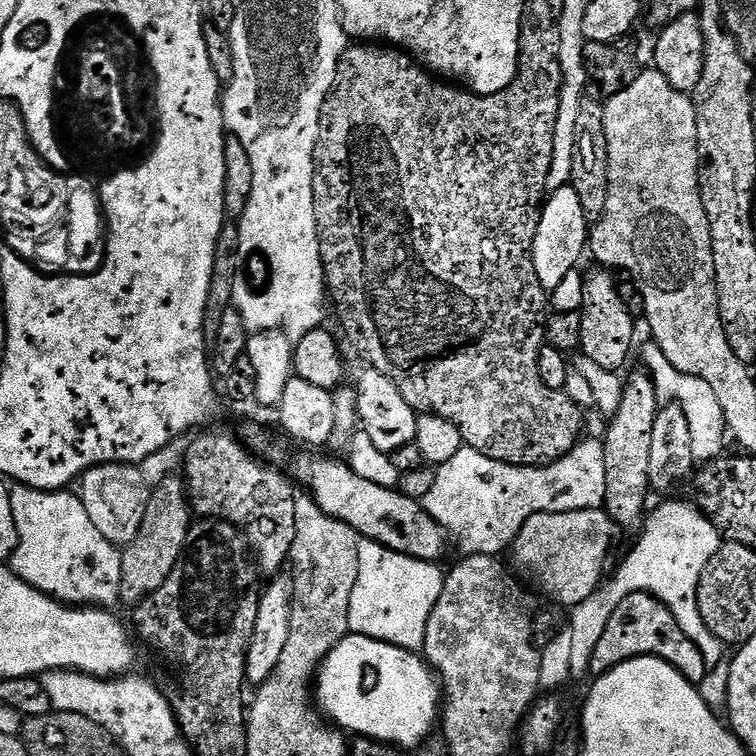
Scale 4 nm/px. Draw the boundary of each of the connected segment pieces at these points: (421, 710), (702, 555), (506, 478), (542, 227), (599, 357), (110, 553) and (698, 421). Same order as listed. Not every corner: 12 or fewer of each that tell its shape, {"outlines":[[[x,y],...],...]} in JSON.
{"outlines":[[[355,634],[320,665],[335,727],[419,749],[442,712],[417,653]],[[695,503],[645,515],[616,573],[571,609],[570,670],[622,598],[648,592],[709,666],[725,644],[698,610],[698,582],[722,537]],[[604,445],[519,468],[467,446],[422,501],[464,556],[604,507]],[[569,184],[541,207],[532,243],[546,292],[577,269],[589,236]],[[588,272],[580,352],[611,372],[636,340],[617,277]],[[12,488],[10,567],[61,604],[115,609],[121,549],[79,495]],[[654,342],[643,367],[690,426],[694,460],[723,453],[726,425],[710,382],[674,370]]]}

